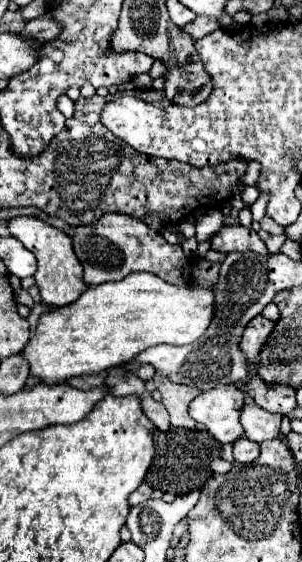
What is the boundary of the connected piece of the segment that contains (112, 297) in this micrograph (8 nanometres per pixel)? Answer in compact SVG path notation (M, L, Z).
M135 272L129 274L125 280L109 282L101 286L89 286L73 304L63 308L53 308L51 312L39 318L39 326L35 336L29 340L25 350L21 352L29 366L31 374L39 376L45 384L63 384L67 378L103 372L113 366L123 366L133 360L139 352L155 344L171 344L171 346L185 346L193 344L197 338L205 334L215 314L215 296L213 288L207 286L173 286L163 282L161 278Z

